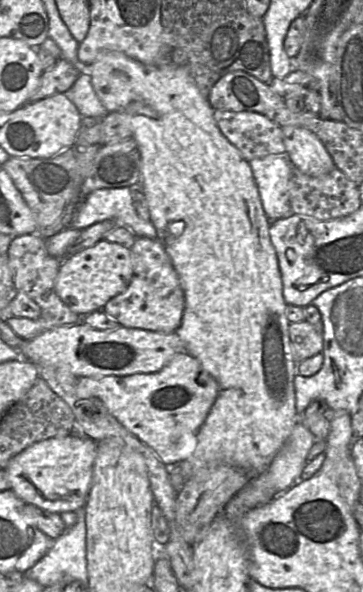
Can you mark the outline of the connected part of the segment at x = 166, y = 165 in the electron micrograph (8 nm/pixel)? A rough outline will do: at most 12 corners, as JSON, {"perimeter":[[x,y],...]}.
{"perimeter":[[119,51],[179,276],[175,331],[219,392],[175,467],[265,472],[299,422],[271,221],[185,67]]}

